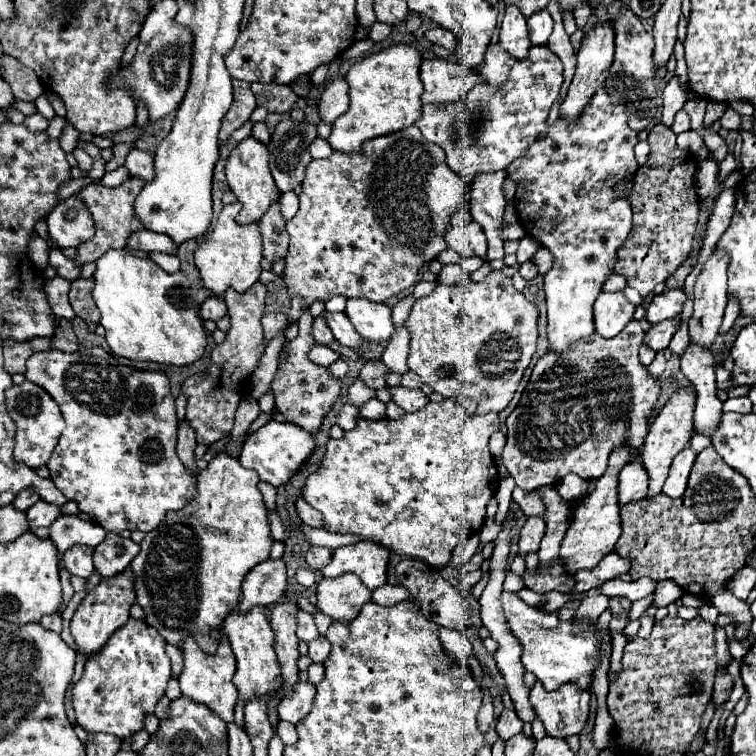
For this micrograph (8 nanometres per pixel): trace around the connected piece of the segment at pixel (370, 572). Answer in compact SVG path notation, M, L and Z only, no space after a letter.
M358 541L354 545L332 549L328 565L318 569L322 577L338 577L342 573L354 573L368 589L382 587L386 583L386 565L390 551L372 541Z

